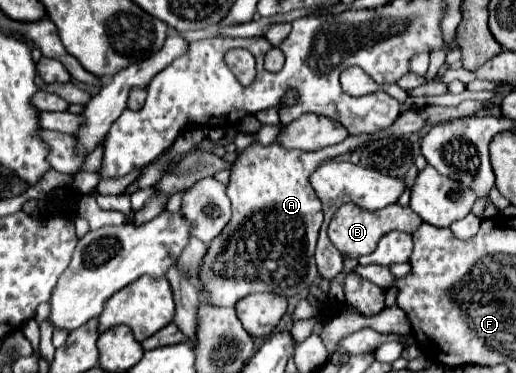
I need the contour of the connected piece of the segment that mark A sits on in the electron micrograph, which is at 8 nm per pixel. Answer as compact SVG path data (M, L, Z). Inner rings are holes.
M461 101L455 107L407 107L399 113L391 127L373 135L349 135L345 141L319 151L289 151L279 143L271 143L267 147L251 143L237 155L235 163L231 165L231 177L227 185L227 197L231 199L233 207L231 221L225 231L221 231L221 235L209 243L209 251L201 261L199 279L203 293L209 297L209 305L235 307L235 303L245 295L263 291L293 297L309 289L319 279L313 253L317 245L317 233L323 223L323 211L321 201L309 185L309 175L325 159L351 153L369 141L379 141L391 135L409 135L423 127L467 117L489 105L493 103Z

